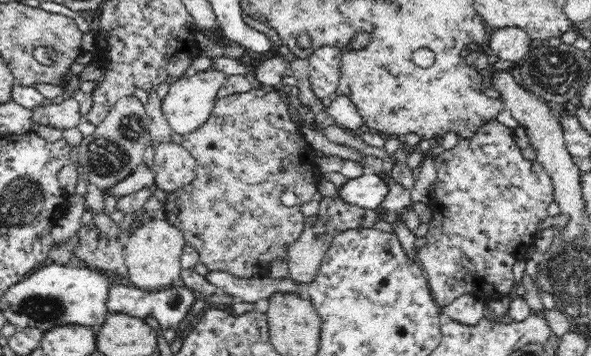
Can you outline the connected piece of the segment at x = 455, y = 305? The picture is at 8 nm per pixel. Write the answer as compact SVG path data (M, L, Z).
M467 293L457 297L449 305L442 306L440 313L444 320L453 320L465 326L477 326L484 318L484 300Z

